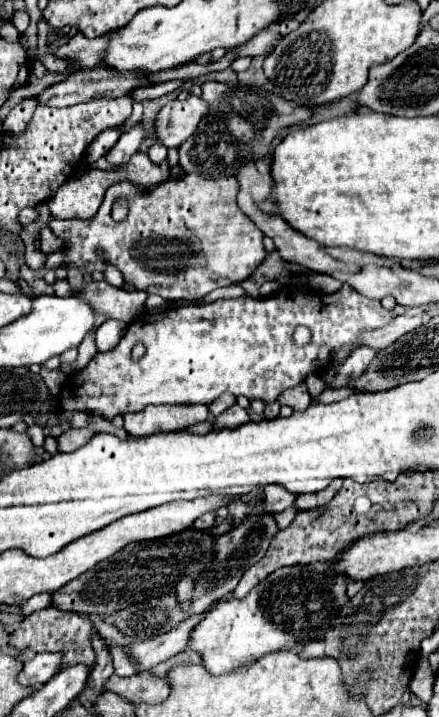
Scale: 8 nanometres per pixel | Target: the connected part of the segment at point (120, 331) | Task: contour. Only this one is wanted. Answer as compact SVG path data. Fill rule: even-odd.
M113 319L105 321L97 329L97 349L103 353L113 349L121 341L121 337L125 335L125 329L127 329L127 325L123 321L113 321Z

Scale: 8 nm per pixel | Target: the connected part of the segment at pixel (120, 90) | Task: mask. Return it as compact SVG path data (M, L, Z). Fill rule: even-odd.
M97 65L93 69L79 69L73 75L69 75L65 81L51 85L39 95L39 103L53 105L53 107L65 107L65 105L75 105L81 101L89 101L89 97L121 97L131 93L137 87L147 87L153 85L149 79L149 73L141 71L131 71L131 73L121 73L119 69L109 69L107 65Z

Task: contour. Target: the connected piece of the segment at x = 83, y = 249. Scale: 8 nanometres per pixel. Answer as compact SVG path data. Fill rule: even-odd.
M197 173L185 175L181 181L169 179L169 181L161 183L161 185L157 185L157 187L151 189L151 191L141 191L135 183L121 181L121 183L115 183L115 185L111 185L111 187L107 189L105 199L103 199L103 205L101 205L101 209L97 211L97 215L95 215L93 219L87 219L87 221L83 221L83 219L71 219L71 221L53 219L49 227L51 227L51 231L53 231L57 237L61 237L63 243L65 243L65 253L67 253L67 261L63 263L65 267L81 267L85 273L91 273L91 271L101 271L101 263L107 261L107 263L115 265L115 267L123 273L125 283L133 283L137 289L145 289L147 293L155 293L155 295L163 297L165 301L181 301L181 299L191 301L191 299L201 299L201 297L205 297L205 295L211 293L213 289L231 287L231 285L239 285L239 283L247 281L247 279L251 277L251 273L253 273L253 271L265 261L265 257L267 257L267 251L265 251L265 247L263 247L263 243L261 243L261 231L259 231L259 229L241 213L241 209L237 207L237 193L239 193L239 183L237 183L235 177L225 177L225 179L215 179L215 181L211 181L211 179L197 177ZM117 199L125 199L125 201L129 203L127 219L123 219L123 221L119 221L119 223L111 219L111 207L113 207L113 203L115 203Z

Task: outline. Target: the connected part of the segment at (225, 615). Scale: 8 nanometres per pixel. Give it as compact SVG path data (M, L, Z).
M287 565L277 571L273 571L265 581L255 585L243 599L231 599L215 609L211 609L205 619L193 629L191 633L191 649L199 651L203 655L205 667L213 675L225 675L233 673L239 667L245 667L253 661L259 661L261 657L277 651L289 651L309 645L311 641L323 639L323 635L329 631L329 625L333 625L333 617L341 613L345 605L349 605L347 585L349 577L345 575L331 575L327 571L313 571L305 565Z

